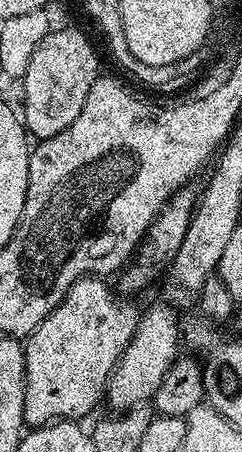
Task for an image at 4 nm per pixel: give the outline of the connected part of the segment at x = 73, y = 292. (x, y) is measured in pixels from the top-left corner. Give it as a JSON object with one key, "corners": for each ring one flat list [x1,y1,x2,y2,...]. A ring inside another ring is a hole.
{"corners":[[88,275,73,283,61,304,26,338,23,345,25,355,23,419,28,426,38,427,56,421,78,422,83,419,79,417,89,416,98,407,99,401,101,405,104,400,107,381,111,378,111,373,121,359,125,347,129,347,139,326,141,313,138,308,135,310,127,302,130,300,120,299,116,290,112,286,111,290,103,281,106,280,102,276]]}

